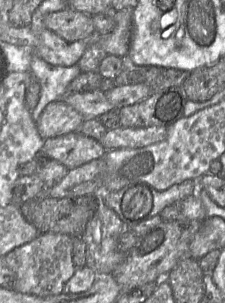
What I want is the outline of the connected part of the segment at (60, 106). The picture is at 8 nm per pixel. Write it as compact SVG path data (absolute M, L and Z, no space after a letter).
M63 99L49 103L37 121L37 129L45 140L79 130L84 116Z

